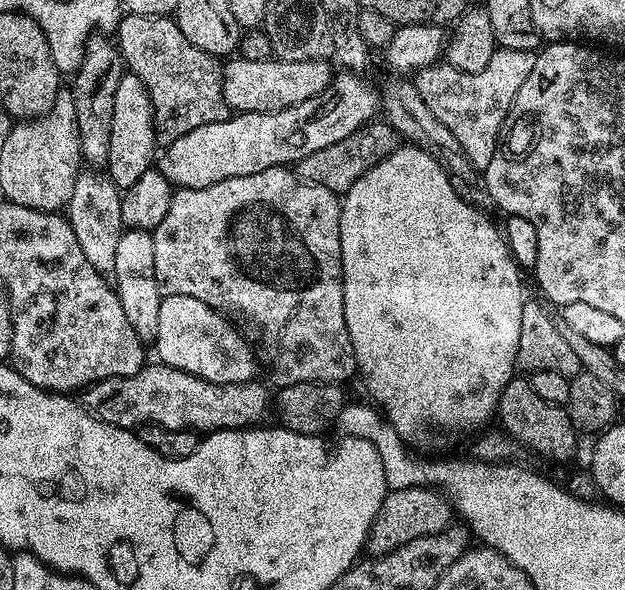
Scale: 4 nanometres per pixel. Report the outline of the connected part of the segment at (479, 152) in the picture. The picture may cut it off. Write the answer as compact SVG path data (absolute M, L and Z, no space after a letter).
M495 47L492 62L488 62L488 66L484 66L484 70L476 74L461 72L440 62L423 69L417 75L417 90L429 110L452 130L452 134L460 142L463 154L477 170L486 169L488 162L492 162L492 154L496 154L498 149L502 123L510 113L516 93L520 86L524 86L528 73L532 70L534 57L534 52Z

